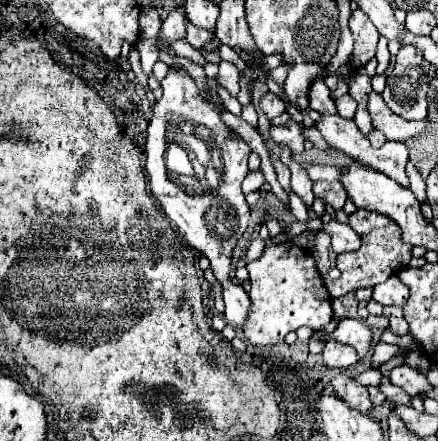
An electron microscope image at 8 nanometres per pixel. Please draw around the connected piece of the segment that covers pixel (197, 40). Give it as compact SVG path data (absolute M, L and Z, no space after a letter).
M188 18L186 19L186 21L188 24L186 24L187 31L185 39L196 50L200 52L206 51L205 44L213 40L215 38L215 35L206 30L197 28L189 21Z

